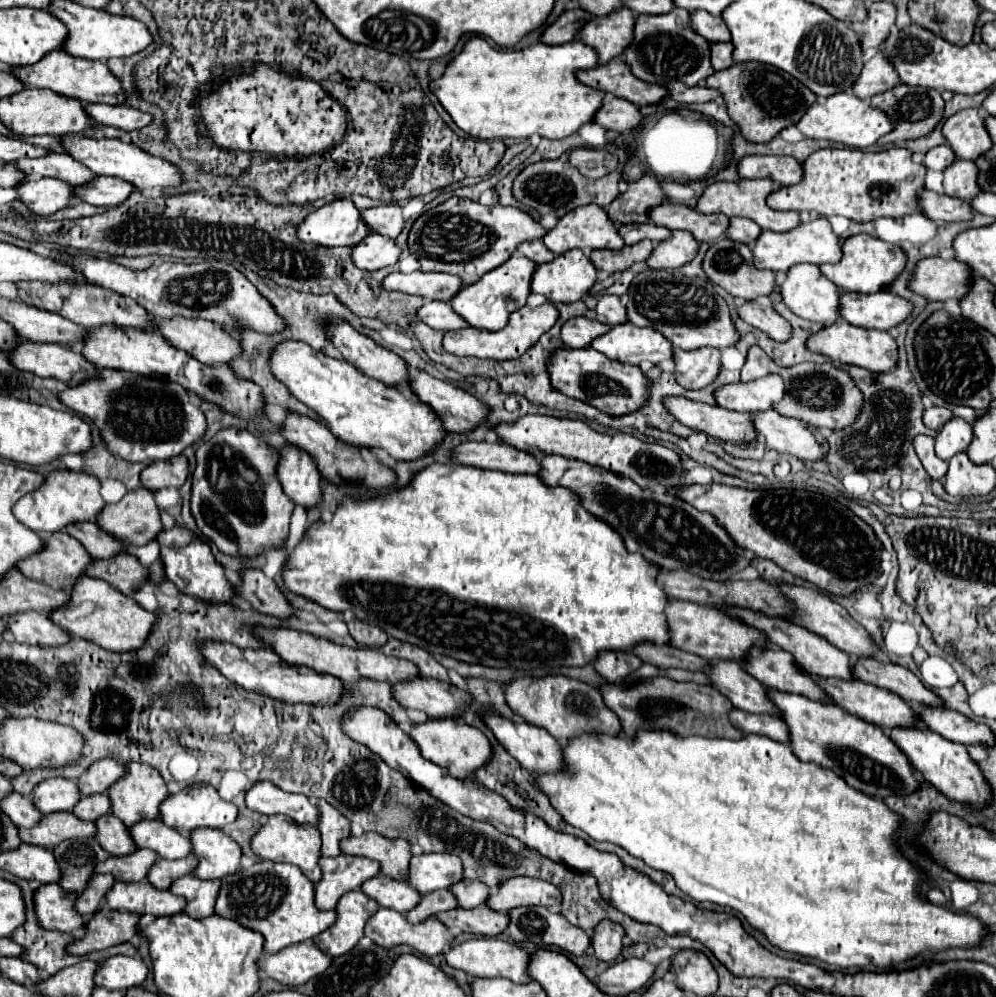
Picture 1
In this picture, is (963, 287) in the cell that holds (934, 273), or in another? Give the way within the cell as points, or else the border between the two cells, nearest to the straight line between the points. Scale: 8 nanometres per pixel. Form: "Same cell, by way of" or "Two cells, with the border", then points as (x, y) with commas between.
Same cell, by way of (947, 284)

